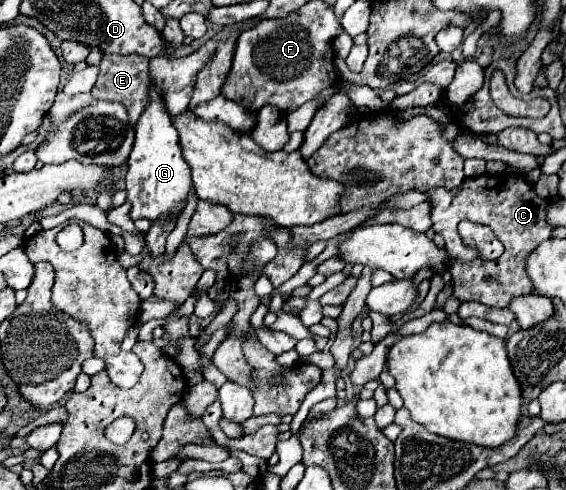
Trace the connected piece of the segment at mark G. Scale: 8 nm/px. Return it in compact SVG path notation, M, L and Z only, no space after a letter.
M150 81L148 105L144 107L142 117L136 123L136 141L128 157L126 201L132 205L130 219L136 221L140 217L146 217L150 221L158 221L172 213L182 213L190 189L192 189L190 167L182 157L178 131L174 129L174 123L162 99L160 87L154 81Z

